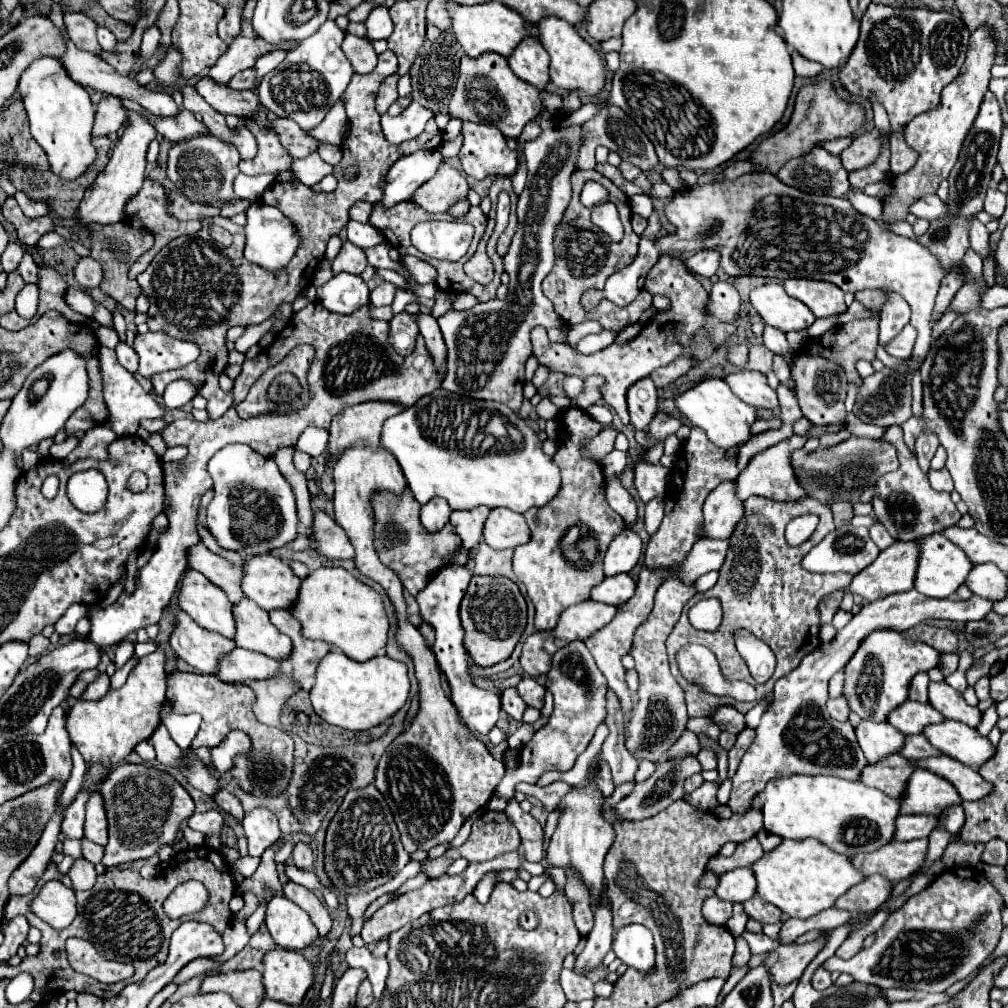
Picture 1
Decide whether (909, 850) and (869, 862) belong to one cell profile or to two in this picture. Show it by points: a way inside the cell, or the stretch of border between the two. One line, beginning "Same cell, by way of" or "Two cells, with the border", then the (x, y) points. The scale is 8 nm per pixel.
Same cell, by way of (889, 857)

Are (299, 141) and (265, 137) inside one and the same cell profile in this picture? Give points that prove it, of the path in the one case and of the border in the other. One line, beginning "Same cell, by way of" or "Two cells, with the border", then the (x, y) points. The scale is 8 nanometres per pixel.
Two cells, with the border (274, 118), (273, 130), (280, 136), (282, 145), (284, 145), (294, 161)

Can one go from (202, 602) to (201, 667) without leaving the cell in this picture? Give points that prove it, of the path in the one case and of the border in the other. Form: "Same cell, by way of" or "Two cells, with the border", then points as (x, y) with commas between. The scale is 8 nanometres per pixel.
Two cells, with the border (178, 605), (200, 627), (210, 631), (217, 631), (220, 635), (233, 640)

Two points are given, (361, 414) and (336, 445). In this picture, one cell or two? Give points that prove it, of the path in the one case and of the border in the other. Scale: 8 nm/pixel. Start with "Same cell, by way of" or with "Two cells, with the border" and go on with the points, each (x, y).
Same cell, by way of (352, 429)

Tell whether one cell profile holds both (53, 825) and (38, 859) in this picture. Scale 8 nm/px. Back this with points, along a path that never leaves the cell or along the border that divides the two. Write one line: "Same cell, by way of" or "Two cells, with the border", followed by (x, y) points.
Same cell, by way of (46, 842)

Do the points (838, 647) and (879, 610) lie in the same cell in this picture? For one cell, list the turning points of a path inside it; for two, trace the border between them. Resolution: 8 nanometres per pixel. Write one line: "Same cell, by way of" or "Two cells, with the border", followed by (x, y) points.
Same cell, by way of (840, 643), (864, 617)

